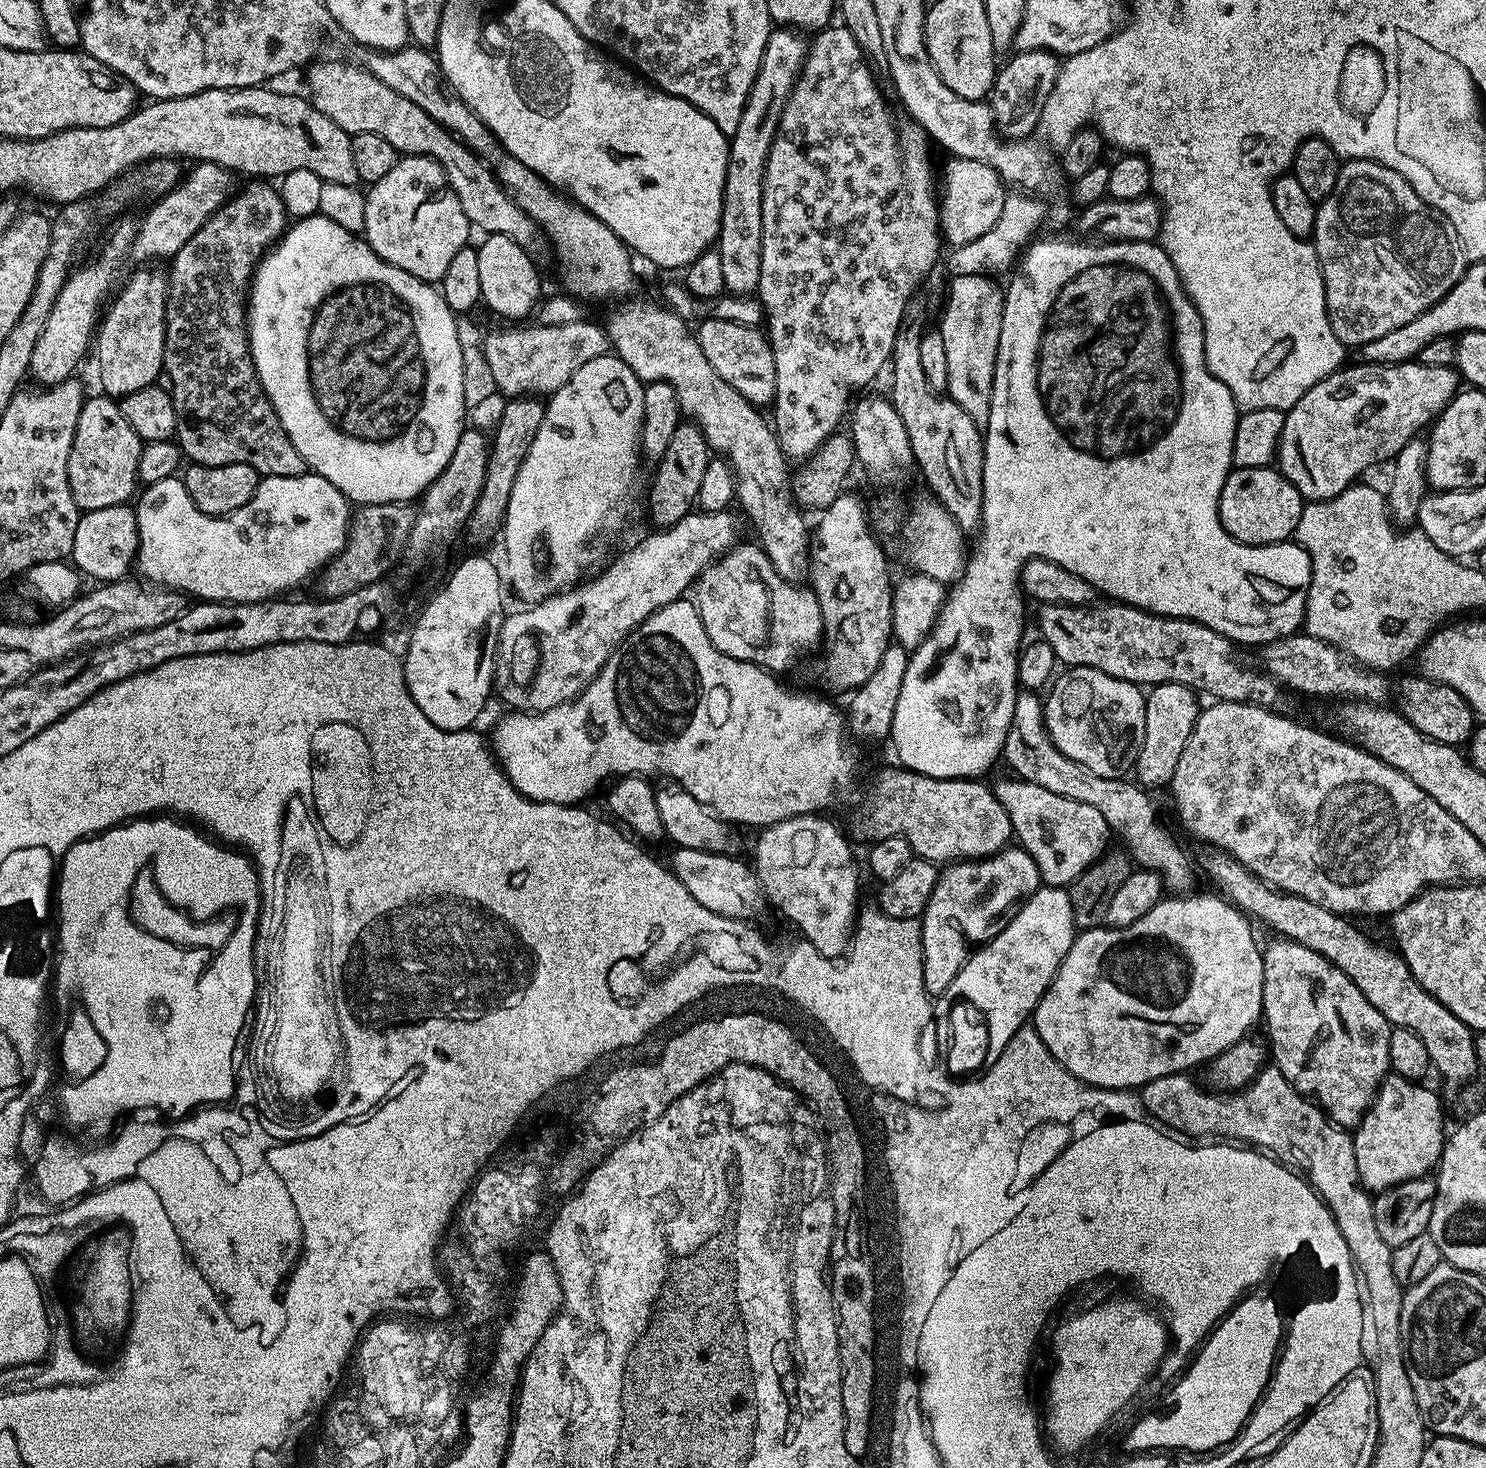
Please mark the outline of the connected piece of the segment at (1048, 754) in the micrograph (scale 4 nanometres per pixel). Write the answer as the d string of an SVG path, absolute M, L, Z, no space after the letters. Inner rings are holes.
M1017 691L1014 702L1014 716L1010 722L1010 730L1006 734L1006 742L1002 753L1003 763L1008 763L1013 768L1015 775L1027 784L1042 786L1042 790L1050 790L1050 794L1058 794L1062 798L1070 798L1074 802L1086 802L1086 806L1094 806L1106 818L1109 829L1120 836L1124 836L1123 847L1129 856L1139 867L1149 868L1152 872L1157 872L1164 879L1164 887L1172 894L1188 894L1192 888L1192 866L1194 870L1194 860L1188 857L1188 852L1176 841L1176 836L1160 821L1160 812L1156 809L1156 804L1151 800L1149 793L1145 791L1139 783L1128 778L1102 778L1102 774L1094 774L1094 770L1086 770L1082 762L1074 762L1062 754L1054 746L1050 734L1044 725L1044 700L1035 691Z

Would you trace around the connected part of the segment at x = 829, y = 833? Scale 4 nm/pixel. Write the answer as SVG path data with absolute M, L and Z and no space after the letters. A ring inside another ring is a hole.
M813 814L811 816L795 816L794 818L786 818L777 824L770 824L759 829L760 837L752 844L752 860L750 859L751 867L754 869L760 890L764 893L767 901L776 906L777 910L789 920L790 923L796 924L796 928L803 939L808 940L815 946L818 951L829 958L840 958L849 951L852 933L856 927L858 919L858 909L861 907L860 901L860 872L856 869L856 856L852 853L852 848L848 845L846 837L840 833L840 828L832 820L827 820L827 815Z

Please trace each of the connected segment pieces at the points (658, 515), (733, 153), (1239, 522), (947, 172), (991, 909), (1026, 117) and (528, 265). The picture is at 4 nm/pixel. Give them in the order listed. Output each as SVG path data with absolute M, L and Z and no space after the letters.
M691 422L679 424L674 430L674 438L670 438L670 446L666 446L663 456L655 465L656 477L652 480L652 493L648 496L648 512L657 529L663 530L677 524L686 513L693 511L709 459L710 449L699 426Z
M788 26L777 27L770 34L762 54L758 78L742 110L742 122L738 122L738 130L734 130L730 137L718 251L722 258L724 292L733 296L752 296L762 274L764 167L780 125L782 110L790 98L796 79L800 77L804 58L808 54L809 41L800 36L803 35L799 31Z
M1269 466L1266 468L1237 468L1233 467L1229 472L1226 482L1222 486L1220 491L1220 521L1222 526L1228 532L1229 536L1232 536L1236 540L1241 540L1243 544L1255 544L1257 546L1262 544L1282 544L1285 543L1295 533L1298 526L1298 518L1302 518L1302 510L1304 509L1306 501L1301 496L1299 490L1297 490L1288 479L1284 476L1283 472L1277 470L1275 467Z
M956 158L949 159L942 176L942 207L940 210L940 223L942 236L949 245L968 244L974 238L986 234L994 222L1002 214L1002 206L1006 199L1006 185L1000 176L990 166L969 163L960 180L961 161Z
M1016 846L993 857L955 861L941 869L934 893L920 918L923 930L923 985L929 997L938 998L944 994L971 950L993 940L1008 925L1007 917L1000 918L1008 910L1010 912L1017 902L1031 896L1041 884L1036 863L1028 852Z
M1047 48L1016 52L1005 64L1003 61L990 93L992 116L1001 137L1022 140L1031 137L1039 129L1042 110L1046 106L1046 98L1050 98L1050 90L1054 88L1060 66L1061 61L1056 53L1048 51Z
M488 234L483 239L484 241L478 244L476 248L478 254L478 279L482 282L480 299L485 305L488 303L498 315L509 316L512 319L509 321L512 322L517 321L514 319L518 316L526 315L531 308L533 311L542 296L542 293L540 293L540 276L536 273L536 262L522 246L518 246L518 242L514 242L510 238Z

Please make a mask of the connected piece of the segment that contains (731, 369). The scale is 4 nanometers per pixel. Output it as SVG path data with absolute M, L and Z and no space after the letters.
M704 318L699 324L700 329L697 327L694 335L710 366L714 366L721 378L730 382L730 386L734 386L734 390L738 390L738 394L745 396L751 404L771 405L776 399L776 367L767 335L759 327L742 326L738 322Z

